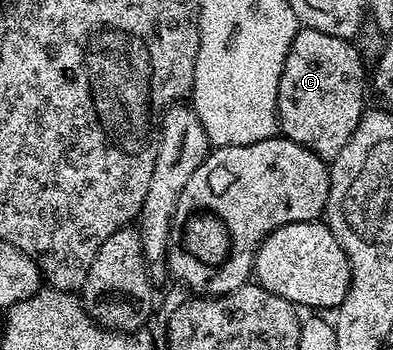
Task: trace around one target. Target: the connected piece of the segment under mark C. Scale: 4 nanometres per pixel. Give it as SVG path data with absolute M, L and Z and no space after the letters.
M301 27L286 54L282 78L278 78L276 122L279 131L287 140L298 142L298 146L306 146L306 150L318 154L325 162L330 162L336 157L337 152L342 150L342 146L350 142L350 134L354 134L358 122L366 111L364 105L366 72L364 76L364 60L356 46L355 43L342 38L322 34L313 28Z

